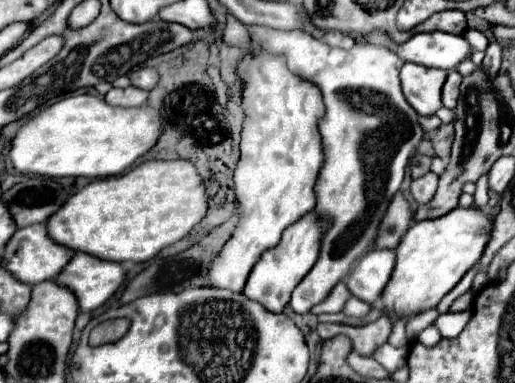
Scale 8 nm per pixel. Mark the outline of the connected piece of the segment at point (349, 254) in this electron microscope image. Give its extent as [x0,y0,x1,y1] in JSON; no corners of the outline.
[248,26,424,314]

